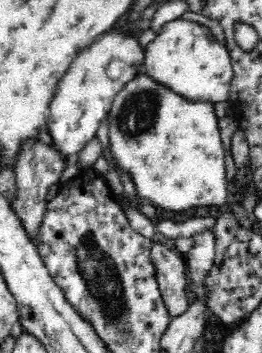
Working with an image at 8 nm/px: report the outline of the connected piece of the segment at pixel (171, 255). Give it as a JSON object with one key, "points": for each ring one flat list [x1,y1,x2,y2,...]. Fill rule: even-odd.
{"points":[[158,241,154,242,149,255,150,263,156,270,159,291,170,315,177,317,184,314,191,304,188,301,187,265,183,255]]}

